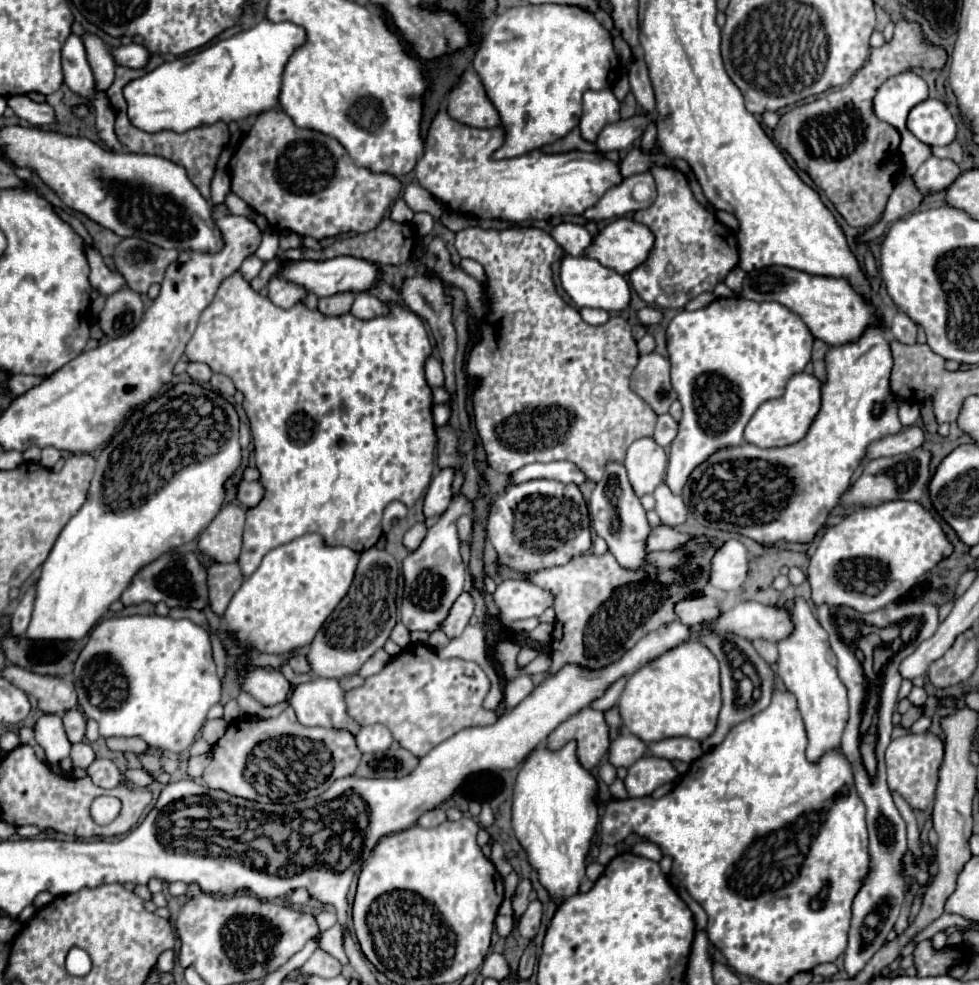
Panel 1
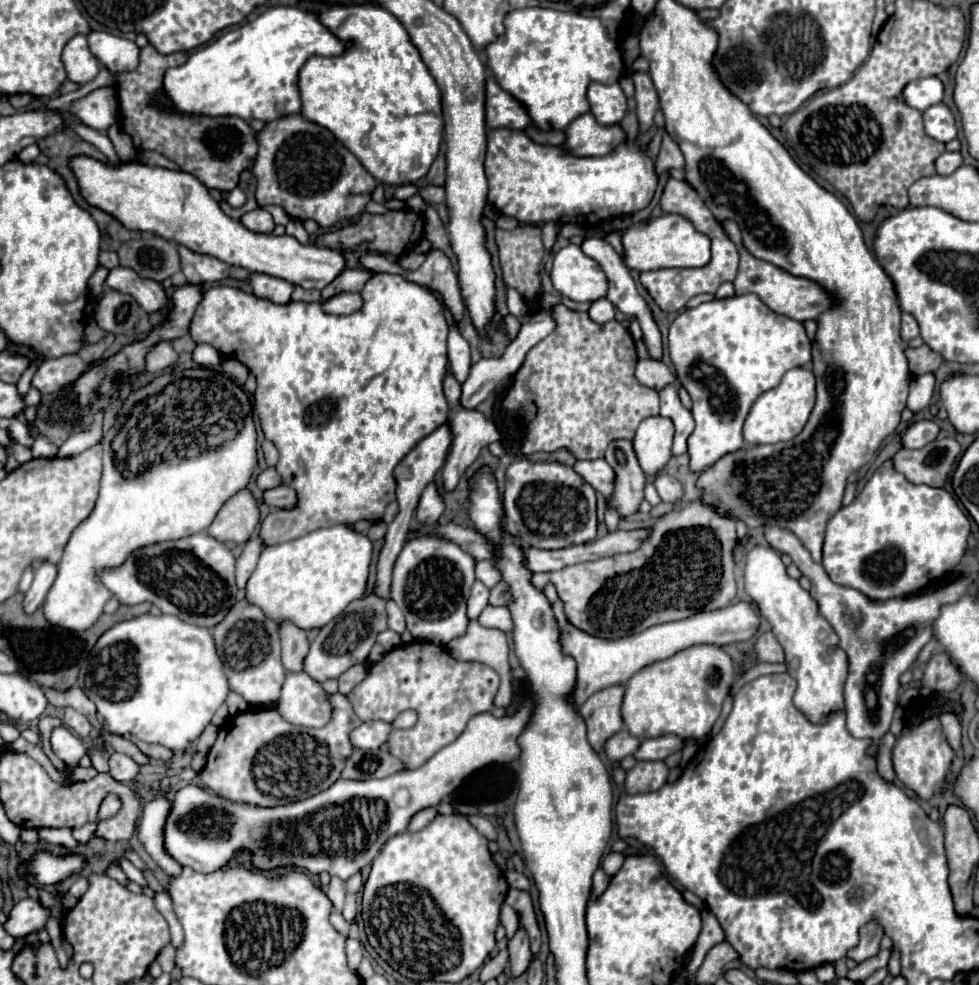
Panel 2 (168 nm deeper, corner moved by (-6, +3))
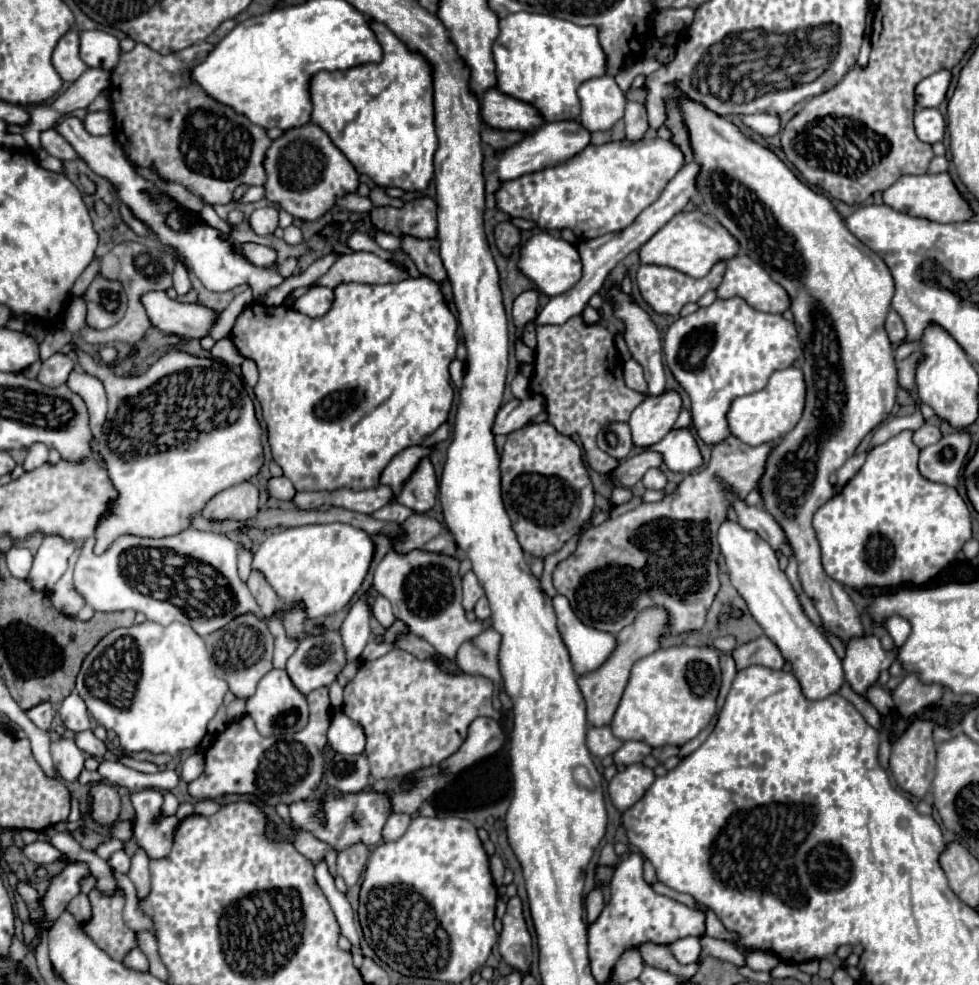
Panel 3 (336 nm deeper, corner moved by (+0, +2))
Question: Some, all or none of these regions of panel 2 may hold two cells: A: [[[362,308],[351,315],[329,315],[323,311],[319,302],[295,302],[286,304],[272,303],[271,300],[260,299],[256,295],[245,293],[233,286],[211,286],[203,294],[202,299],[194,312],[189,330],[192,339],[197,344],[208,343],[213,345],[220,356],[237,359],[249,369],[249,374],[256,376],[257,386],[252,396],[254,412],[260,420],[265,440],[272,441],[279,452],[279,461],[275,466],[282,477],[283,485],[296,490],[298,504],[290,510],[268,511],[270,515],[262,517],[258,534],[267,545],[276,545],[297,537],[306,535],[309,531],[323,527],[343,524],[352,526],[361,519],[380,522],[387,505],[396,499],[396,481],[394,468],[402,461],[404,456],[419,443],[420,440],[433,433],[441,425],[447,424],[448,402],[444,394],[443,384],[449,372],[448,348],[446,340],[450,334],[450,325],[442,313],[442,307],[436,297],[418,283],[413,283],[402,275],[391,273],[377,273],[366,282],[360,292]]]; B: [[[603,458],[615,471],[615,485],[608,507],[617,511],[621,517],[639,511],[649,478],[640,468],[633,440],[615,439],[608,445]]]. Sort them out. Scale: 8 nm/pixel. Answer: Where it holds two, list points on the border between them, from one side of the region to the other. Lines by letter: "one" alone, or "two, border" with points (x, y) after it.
A: one
B: one

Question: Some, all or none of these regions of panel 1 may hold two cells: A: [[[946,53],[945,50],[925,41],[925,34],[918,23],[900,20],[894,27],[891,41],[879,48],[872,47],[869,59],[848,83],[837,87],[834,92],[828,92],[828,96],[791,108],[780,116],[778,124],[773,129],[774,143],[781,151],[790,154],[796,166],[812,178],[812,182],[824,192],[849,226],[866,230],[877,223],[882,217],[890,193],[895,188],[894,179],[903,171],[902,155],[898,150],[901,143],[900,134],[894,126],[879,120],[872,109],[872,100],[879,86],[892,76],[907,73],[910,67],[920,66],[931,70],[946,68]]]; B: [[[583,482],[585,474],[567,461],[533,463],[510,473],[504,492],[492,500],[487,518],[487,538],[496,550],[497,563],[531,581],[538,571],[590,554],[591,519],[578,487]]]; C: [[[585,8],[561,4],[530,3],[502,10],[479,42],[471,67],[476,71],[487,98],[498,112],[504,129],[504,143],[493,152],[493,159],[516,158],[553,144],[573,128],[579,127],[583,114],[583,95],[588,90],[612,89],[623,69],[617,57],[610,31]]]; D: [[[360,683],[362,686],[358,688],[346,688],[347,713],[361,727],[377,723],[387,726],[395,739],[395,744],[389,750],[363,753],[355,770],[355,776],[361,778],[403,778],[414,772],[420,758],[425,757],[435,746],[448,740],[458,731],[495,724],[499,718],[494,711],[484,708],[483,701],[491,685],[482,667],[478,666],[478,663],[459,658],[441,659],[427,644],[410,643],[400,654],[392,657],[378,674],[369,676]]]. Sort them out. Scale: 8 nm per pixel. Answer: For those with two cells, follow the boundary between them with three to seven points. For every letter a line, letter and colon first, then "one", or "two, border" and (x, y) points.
A: one
B: two, border (577, 485), (572, 481), (563, 483), (556, 479), (538, 478), (529, 479), (507, 487)
C: one
D: two, border (395, 744), (398, 743), (419, 758)

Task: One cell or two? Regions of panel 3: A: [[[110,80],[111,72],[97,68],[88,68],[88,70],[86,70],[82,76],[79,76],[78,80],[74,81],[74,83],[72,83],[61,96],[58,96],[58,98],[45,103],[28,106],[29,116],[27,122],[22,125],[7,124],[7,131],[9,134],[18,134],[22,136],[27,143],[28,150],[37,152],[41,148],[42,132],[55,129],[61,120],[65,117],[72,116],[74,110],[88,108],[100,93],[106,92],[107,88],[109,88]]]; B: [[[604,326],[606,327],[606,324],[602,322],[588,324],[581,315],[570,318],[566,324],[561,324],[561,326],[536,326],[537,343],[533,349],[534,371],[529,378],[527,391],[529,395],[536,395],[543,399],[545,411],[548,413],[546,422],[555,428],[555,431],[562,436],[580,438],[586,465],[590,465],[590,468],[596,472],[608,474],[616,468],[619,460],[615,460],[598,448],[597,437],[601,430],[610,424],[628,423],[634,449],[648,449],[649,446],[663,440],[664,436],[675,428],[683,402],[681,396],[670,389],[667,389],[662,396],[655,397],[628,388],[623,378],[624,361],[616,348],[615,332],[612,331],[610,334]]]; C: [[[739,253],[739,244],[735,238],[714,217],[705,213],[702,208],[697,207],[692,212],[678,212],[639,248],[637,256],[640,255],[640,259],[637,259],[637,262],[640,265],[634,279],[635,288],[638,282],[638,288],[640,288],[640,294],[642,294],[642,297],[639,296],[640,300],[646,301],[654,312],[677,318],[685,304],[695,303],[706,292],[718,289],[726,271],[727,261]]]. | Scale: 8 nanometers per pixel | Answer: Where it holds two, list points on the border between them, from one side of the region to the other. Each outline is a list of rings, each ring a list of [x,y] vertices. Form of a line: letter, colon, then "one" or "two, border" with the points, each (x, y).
A: one
B: two, border (647, 395), (631, 412), (628, 422)
C: two, border (727, 260), (720, 259), (703, 276), (696, 278), (673, 267), (654, 263), (640, 264)

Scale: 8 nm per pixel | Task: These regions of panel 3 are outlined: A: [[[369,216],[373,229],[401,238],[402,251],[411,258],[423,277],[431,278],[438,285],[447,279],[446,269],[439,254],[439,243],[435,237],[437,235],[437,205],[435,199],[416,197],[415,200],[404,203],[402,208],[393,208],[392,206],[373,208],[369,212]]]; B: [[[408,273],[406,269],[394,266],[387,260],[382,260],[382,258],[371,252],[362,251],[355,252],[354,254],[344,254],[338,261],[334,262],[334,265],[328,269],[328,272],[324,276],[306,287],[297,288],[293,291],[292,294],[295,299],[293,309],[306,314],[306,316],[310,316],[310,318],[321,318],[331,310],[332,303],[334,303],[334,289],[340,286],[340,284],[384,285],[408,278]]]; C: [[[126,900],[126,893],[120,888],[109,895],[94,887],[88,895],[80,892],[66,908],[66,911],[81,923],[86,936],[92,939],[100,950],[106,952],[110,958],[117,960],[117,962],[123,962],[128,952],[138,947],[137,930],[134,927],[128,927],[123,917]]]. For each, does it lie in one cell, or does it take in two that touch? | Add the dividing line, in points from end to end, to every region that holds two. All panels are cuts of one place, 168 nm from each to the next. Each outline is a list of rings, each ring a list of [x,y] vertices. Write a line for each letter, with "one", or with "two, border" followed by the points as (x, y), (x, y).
A: two, border (400, 237), (407, 234), (415, 238), (434, 237)
B: two, border (333, 289), (326, 286), (311, 287), (295, 299)
C: two, border (88, 895), (87, 898), (91, 905), (91, 916), (81, 924)

